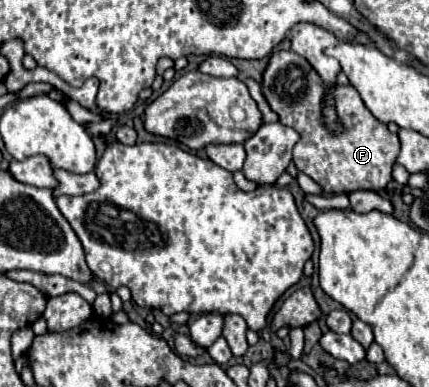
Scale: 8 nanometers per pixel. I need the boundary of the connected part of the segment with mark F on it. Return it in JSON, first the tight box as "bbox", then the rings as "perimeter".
{"bbox":[261,50,401,194],"perimeter":[[[291,50],[273,52],[261,82],[261,92],[271,110],[279,114],[281,124],[295,128],[301,136],[295,144],[293,156],[299,172],[305,172],[319,186],[323,186],[325,194],[353,192],[359,188],[385,188],[385,184],[391,180],[391,170],[401,150],[399,136],[391,134],[385,124],[375,122],[373,114],[363,106],[361,96],[351,84],[335,84],[331,86],[331,90],[337,110],[337,122],[341,124],[339,132],[331,132],[323,124],[323,102],[327,96],[327,88],[315,68],[303,56]]]}

